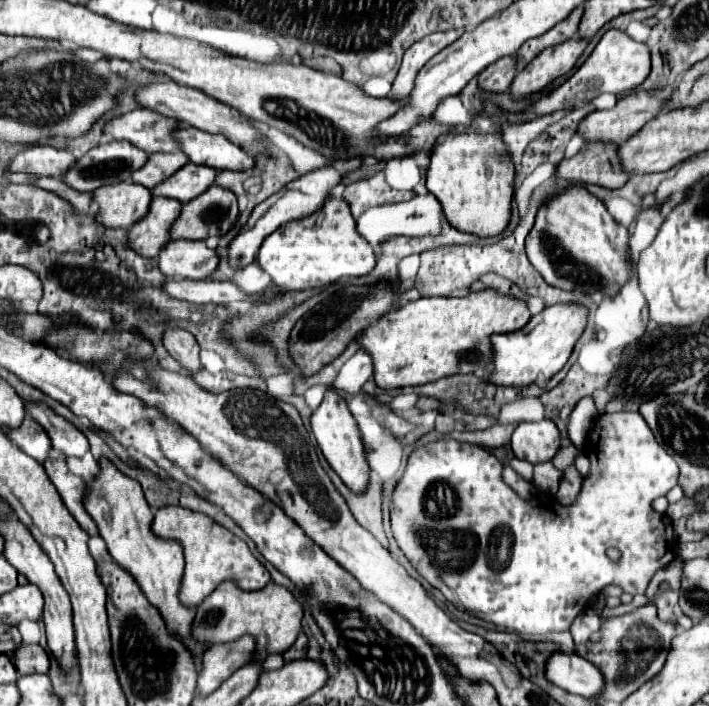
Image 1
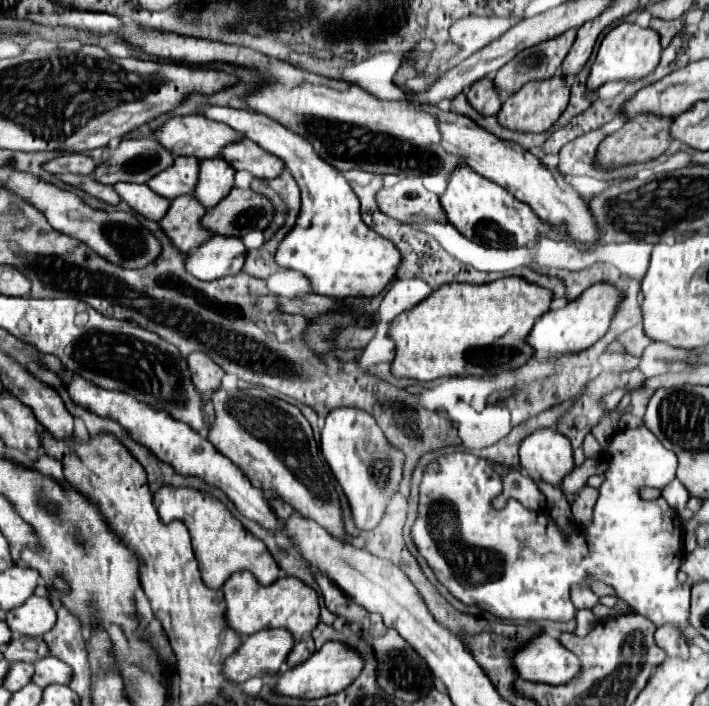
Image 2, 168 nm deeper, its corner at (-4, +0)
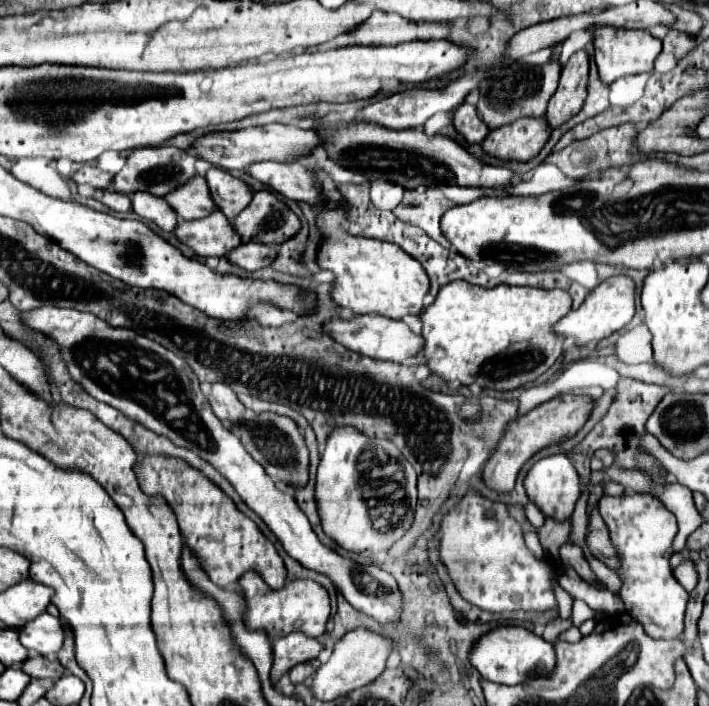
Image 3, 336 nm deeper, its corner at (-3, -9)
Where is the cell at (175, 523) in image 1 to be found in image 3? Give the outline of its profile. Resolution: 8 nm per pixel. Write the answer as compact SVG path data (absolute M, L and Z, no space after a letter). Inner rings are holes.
M165 456L139 458L139 482L147 496L163 498L177 516L185 546L197 556L209 580L223 588L237 582L247 570L257 572L271 588L281 588L285 582L285 564L275 546L259 532L253 520L241 514L233 500L225 496L199 470L193 470L183 460Z

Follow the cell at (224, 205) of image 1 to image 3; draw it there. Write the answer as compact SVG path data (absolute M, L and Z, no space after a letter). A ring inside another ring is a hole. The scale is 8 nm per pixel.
M261 190L261 192L253 192L251 202L247 204L247 208L243 208L233 220L231 226L235 228L235 232L241 236L241 242L261 242L261 244L281 244L285 240L289 240L291 236L295 236L301 228L299 218L281 202L277 200L269 190Z

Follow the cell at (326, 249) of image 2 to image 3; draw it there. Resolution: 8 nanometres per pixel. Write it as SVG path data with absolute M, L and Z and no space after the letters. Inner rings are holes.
M311 156L299 158L299 164L307 166L315 174L315 186L319 186L319 202L311 208L315 212L315 224L325 234L325 240L315 262L321 270L335 274L335 282L331 286L333 302L351 308L355 314L379 314L395 320L401 320L405 314L421 314L423 298L429 292L429 278L423 266L395 244L343 232L341 226L347 222L347 212L351 208L347 198L323 168L311 166Z

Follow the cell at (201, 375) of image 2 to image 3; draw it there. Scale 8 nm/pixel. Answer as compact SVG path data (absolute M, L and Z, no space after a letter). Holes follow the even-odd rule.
M213 382L207 392L207 402L211 404L215 416L223 422L241 422L243 420L243 404L237 394L223 382Z

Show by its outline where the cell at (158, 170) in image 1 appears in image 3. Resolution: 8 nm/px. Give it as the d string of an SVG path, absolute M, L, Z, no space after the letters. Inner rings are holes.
M193 176L189 182L167 192L163 200L177 212L181 220L203 218L207 210L215 210L215 204L211 202L207 182L203 176Z

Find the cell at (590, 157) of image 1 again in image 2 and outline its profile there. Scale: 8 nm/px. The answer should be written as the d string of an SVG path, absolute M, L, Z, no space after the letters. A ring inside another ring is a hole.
M636 117L636 121L628 121L620 131L608 135L600 143L596 165L608 171L626 163L642 163L660 157L672 145L672 137L668 137L668 125L672 125L672 117Z

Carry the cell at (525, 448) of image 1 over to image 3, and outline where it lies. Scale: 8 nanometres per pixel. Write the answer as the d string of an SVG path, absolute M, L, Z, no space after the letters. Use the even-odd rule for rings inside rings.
M551 454L551 456L537 460L531 466L531 470L527 472L523 484L525 484L529 500L533 500L545 516L551 516L559 522L573 514L575 502L581 496L581 480L579 480L579 474L567 454Z

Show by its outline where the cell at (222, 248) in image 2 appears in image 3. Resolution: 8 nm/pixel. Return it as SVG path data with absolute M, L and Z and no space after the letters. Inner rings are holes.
M249 242L233 248L227 254L227 260L229 264L239 266L247 272L255 272L261 268L267 268L275 254L277 254L277 246L259 246L257 242Z

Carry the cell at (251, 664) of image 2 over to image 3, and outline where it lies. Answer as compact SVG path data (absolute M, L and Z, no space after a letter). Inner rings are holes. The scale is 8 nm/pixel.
M291 632L283 638L275 638L271 642L271 650L273 650L271 682L277 682L295 664L299 664L303 660L317 658L319 652L323 650L323 646L315 638L307 638L299 632Z

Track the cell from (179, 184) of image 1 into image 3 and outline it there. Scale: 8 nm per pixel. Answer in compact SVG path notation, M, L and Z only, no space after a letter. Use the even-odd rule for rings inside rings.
M213 166L207 170L207 184L215 206L219 206L227 218L235 218L235 214L247 206L247 200L251 200L251 190L247 184L221 168Z

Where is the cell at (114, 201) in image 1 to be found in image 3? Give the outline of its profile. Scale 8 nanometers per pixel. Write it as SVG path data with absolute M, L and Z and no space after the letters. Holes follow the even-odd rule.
M135 192L131 194L133 212L153 224L157 224L163 232L173 232L177 226L177 214L163 202L163 198L155 198L155 194Z

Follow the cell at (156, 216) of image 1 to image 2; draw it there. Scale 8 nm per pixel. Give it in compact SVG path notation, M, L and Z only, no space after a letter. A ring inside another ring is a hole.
M184 195L172 201L160 225L178 249L192 251L212 237L212 233L204 233L204 229L200 229L200 213L204 213L204 209L206 207L200 205L192 195Z

